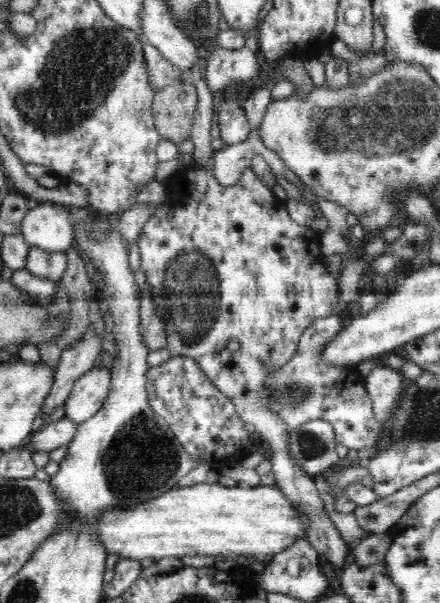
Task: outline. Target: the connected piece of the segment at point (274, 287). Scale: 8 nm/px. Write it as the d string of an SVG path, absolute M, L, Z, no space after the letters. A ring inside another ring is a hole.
M212 162L209 166L199 166L196 163L191 163L190 166L177 171L168 180L164 182L170 189L170 193L165 200L166 208L157 206L155 214L147 220L145 226L142 228L142 233L138 238L138 248L140 252L140 267L146 274L146 284L151 287L151 297L157 304L157 307L162 313L162 319L166 325L167 332L167 349L170 351L171 357L177 358L177 356L187 356L192 360L199 363L203 373L209 378L209 381L225 396L231 399L234 404L237 414L241 417L242 421L245 421L250 427L254 427L254 430L260 434L260 438L264 442L268 459L271 462L271 466L274 472L274 477L277 486L285 493L287 499L295 505L295 509L301 513L303 521L305 521L305 536L306 539L313 545L313 548L320 554L324 563L329 565L345 566L346 556L350 552L348 544L345 539L341 537L341 533L336 529L336 526L332 523L332 520L325 513L323 507L323 499L319 495L318 489L321 484L319 480L313 478L311 475L307 475L301 466L289 455L289 440L287 429L285 429L285 423L281 421L281 417L277 413L273 412L273 409L269 409L268 392L268 379L272 373L279 371L284 364L287 364L289 360L297 353L298 345L301 336L309 326L313 326L315 320L321 320L321 318L327 318L329 316L339 315L339 283L338 279L335 279L333 275L330 275L323 264L323 254L320 249L320 236L321 233L313 231L313 229L297 224L293 219L286 216L285 205L279 201L273 190L265 185L261 179L253 173L251 165L243 176L235 182L233 186L222 186L221 183L214 177L212 173ZM231 340L239 343L239 348L233 352L229 350L227 346Z

